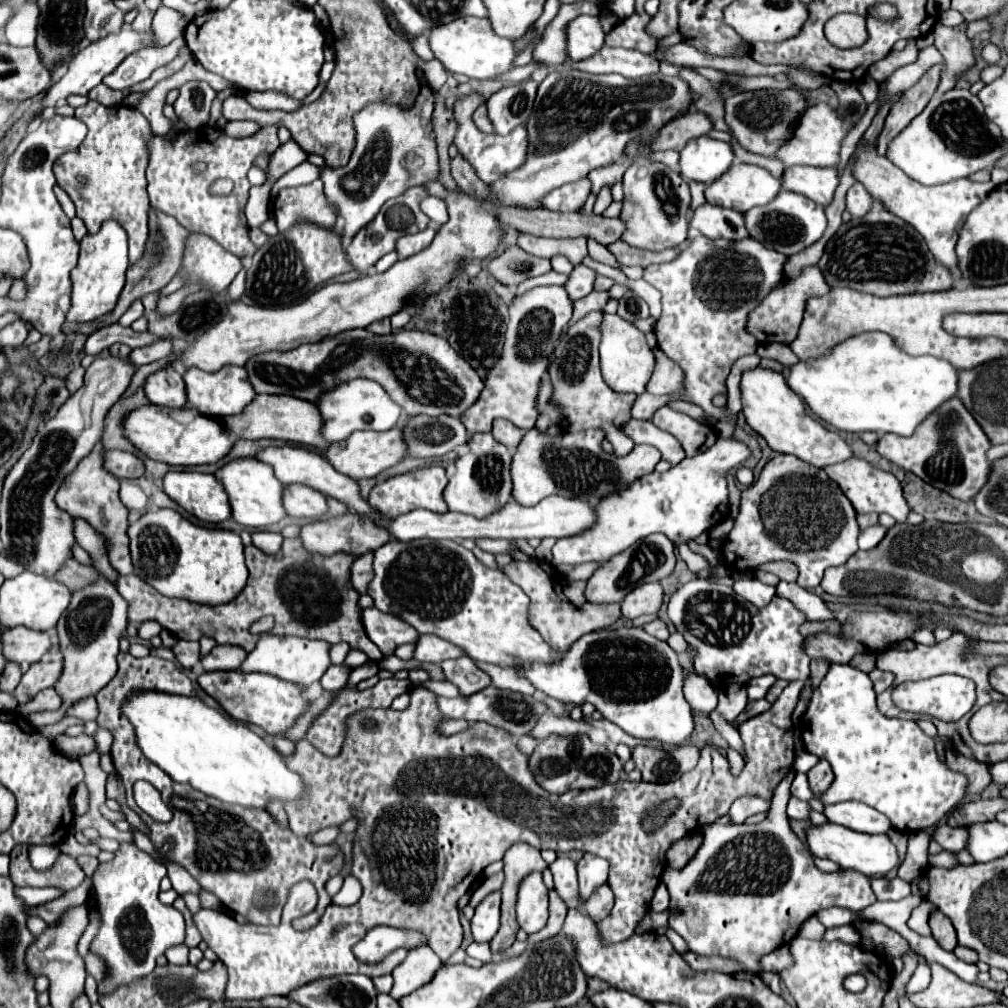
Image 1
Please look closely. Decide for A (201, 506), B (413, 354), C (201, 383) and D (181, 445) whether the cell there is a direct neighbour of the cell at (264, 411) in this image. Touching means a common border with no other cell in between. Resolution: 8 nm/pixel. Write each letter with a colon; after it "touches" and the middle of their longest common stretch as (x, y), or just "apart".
A: apart
B: touches (288, 395)
C: touches (241, 411)
D: touches (226, 428)

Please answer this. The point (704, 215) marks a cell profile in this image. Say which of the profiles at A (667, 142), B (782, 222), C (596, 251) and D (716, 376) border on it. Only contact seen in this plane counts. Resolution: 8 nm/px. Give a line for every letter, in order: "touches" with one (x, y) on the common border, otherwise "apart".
A: apart
B: touches (745, 225)
C: apart
D: touches (720, 238)

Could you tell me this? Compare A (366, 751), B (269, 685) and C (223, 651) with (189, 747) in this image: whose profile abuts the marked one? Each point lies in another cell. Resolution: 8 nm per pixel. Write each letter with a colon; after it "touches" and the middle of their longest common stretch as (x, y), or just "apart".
A: touches (301, 780)
B: touches (233, 718)
C: apart

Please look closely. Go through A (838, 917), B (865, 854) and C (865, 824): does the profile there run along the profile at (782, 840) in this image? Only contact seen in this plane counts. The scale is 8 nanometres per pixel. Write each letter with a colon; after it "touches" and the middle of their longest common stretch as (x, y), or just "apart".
A: touches (838, 907)
B: touches (856, 870)
C: apart

